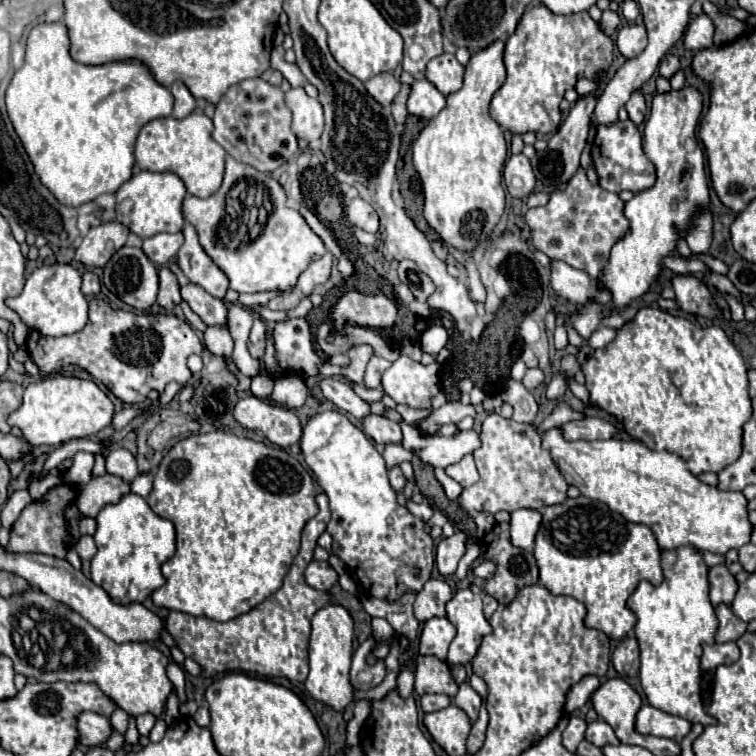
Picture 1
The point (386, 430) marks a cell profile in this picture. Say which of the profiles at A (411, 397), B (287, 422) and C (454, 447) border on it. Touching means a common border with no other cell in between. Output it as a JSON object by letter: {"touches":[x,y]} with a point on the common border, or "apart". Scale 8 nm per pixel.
{"A":"apart","B":"apart","C":{"touches":[401,431]}}

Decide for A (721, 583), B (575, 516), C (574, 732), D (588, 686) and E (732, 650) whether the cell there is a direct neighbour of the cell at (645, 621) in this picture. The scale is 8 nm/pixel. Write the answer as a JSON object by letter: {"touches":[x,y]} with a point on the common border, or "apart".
{"A":{"touches":[709,588]},"B":{"touches":[637,586]},"C":"apart","D":"apart","E":{"touches":[702,653]}}

